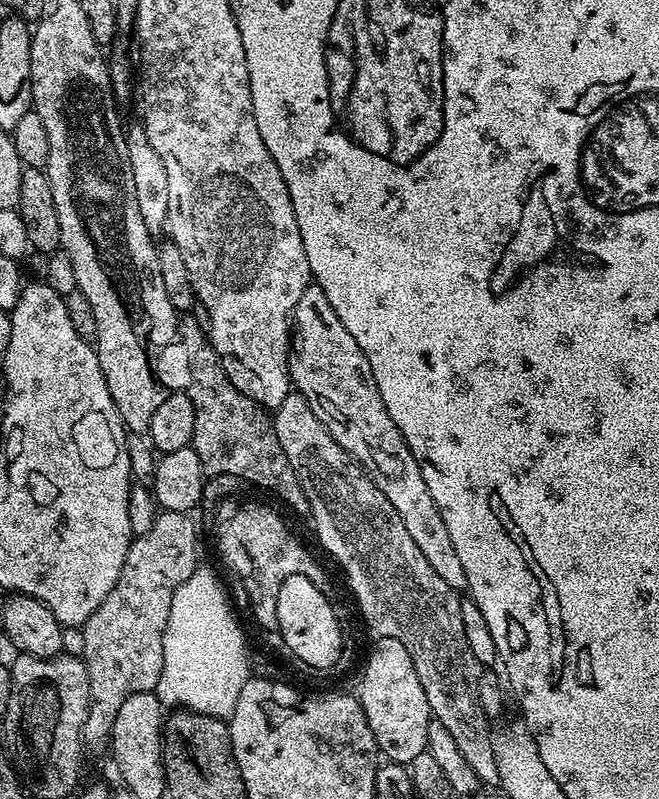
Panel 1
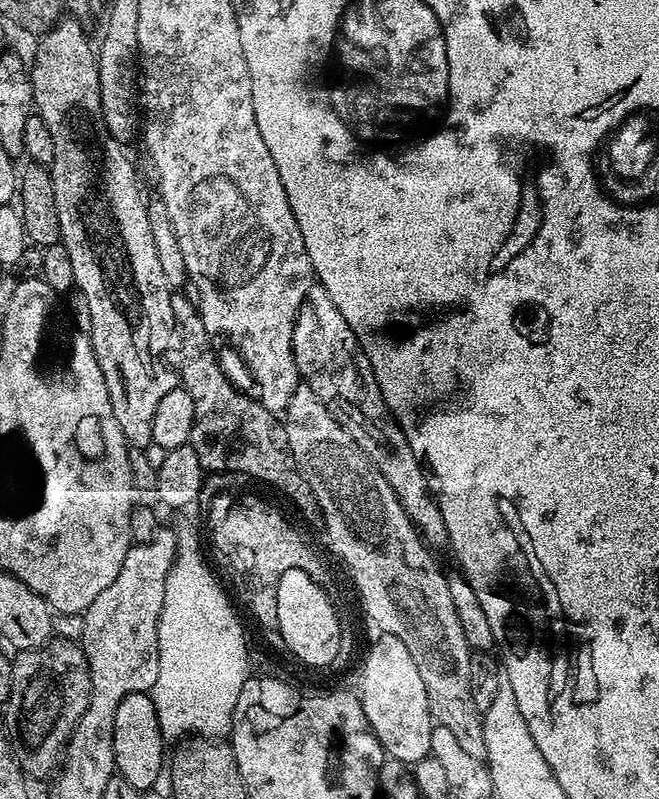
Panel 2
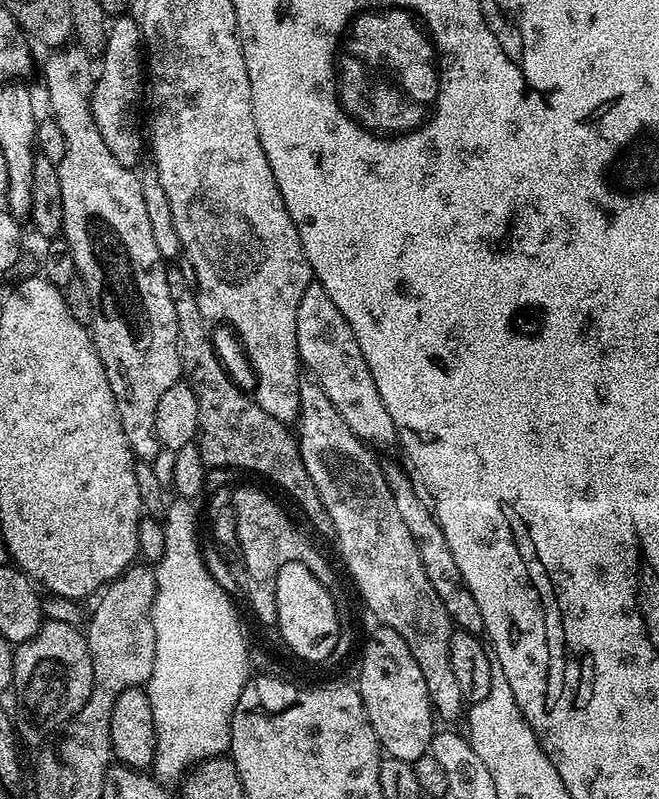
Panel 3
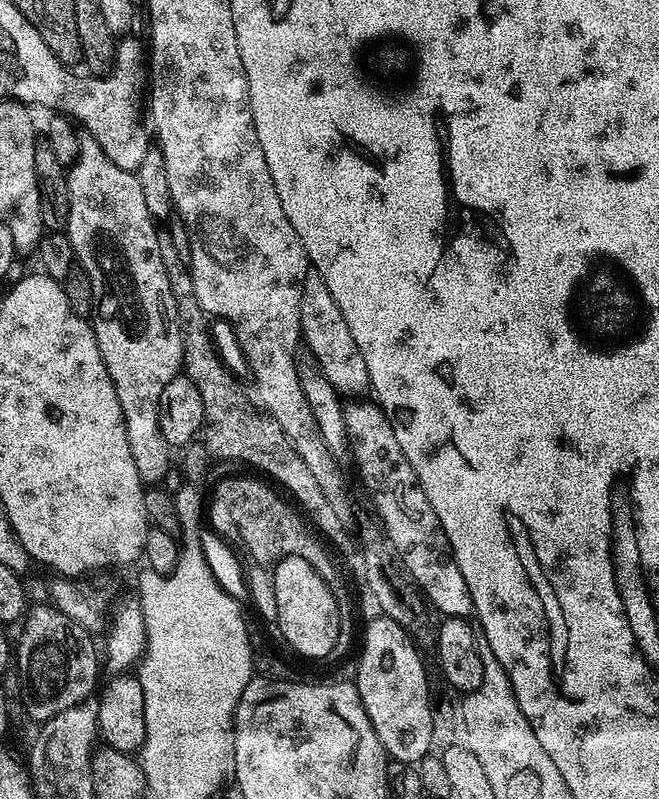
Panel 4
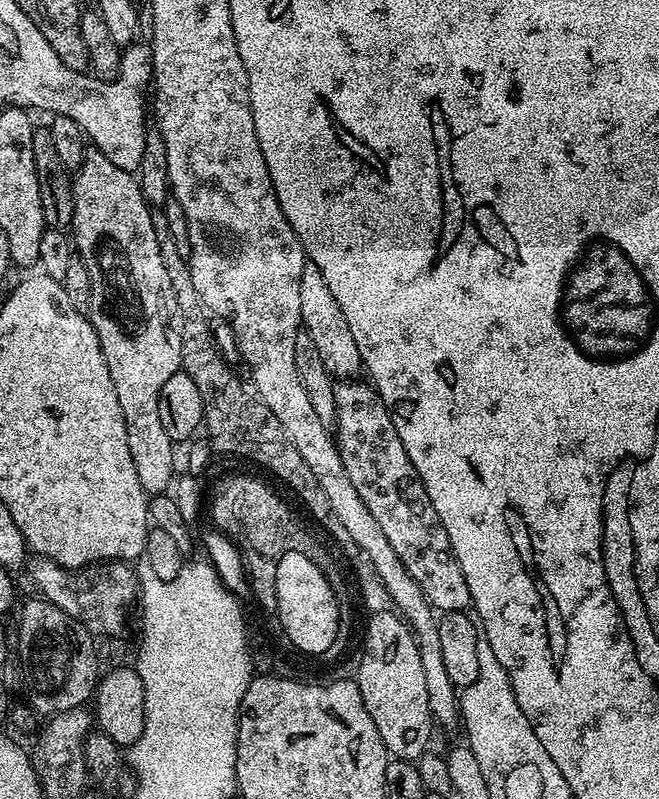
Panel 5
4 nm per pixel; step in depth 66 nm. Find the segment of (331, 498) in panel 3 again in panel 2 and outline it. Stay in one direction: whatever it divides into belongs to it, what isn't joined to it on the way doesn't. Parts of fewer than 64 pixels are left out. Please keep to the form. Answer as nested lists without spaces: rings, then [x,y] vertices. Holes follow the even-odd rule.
[[[302,382],[296,387],[294,398],[290,398],[282,413],[282,419],[288,450],[294,458],[296,470],[303,474],[320,507],[322,529],[324,528],[325,534],[328,535],[327,547],[343,567],[344,564],[348,567],[348,572],[352,575],[350,584],[359,596],[358,604],[363,615],[368,615],[380,627],[379,631],[383,635],[398,638],[398,642],[402,642],[406,645],[406,650],[410,650],[414,663],[418,665],[422,683],[426,685],[426,698],[433,721],[446,726],[446,730],[451,730],[454,739],[462,745],[466,754],[484,760],[484,718],[478,706],[474,706],[474,694],[470,694],[469,662],[472,661],[472,652],[466,642],[466,634],[462,634],[454,602],[450,599],[445,571],[441,571],[436,565],[436,560],[432,557],[435,555],[420,539],[420,533],[412,525],[412,519],[406,514],[406,510],[402,510],[402,502],[398,502],[390,482],[382,478],[382,474],[372,465],[368,455],[352,441],[350,434],[346,434],[346,430],[340,427],[330,410],[322,406],[318,394],[314,394],[308,384]]]

